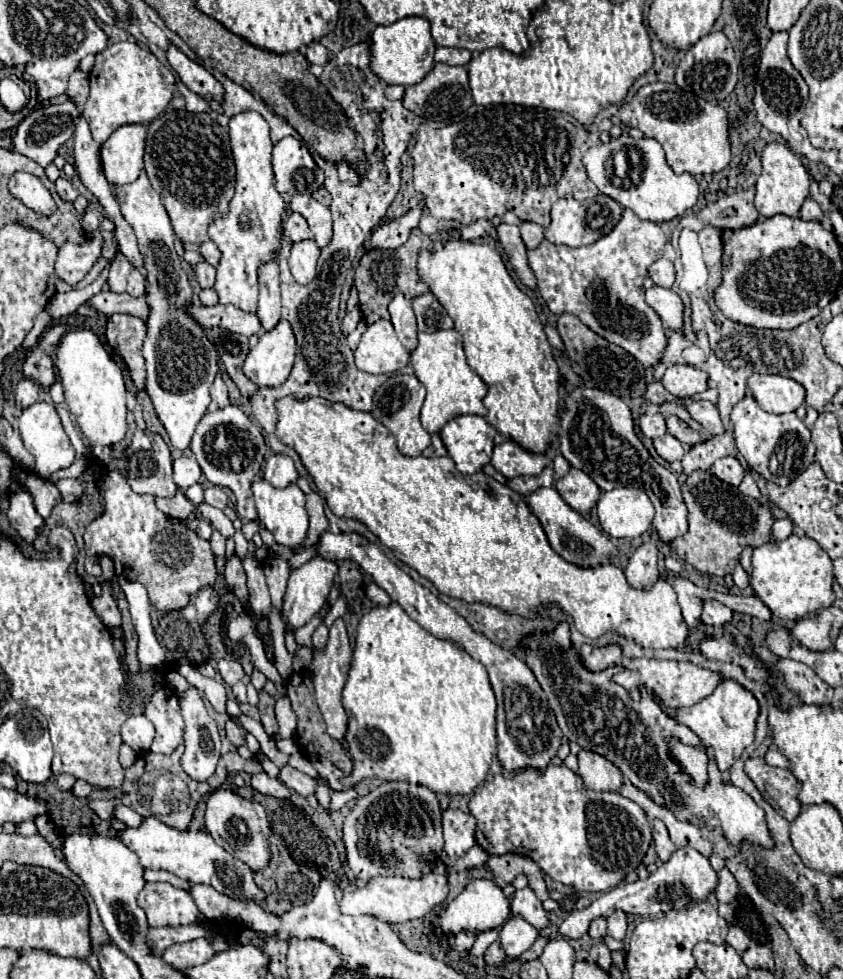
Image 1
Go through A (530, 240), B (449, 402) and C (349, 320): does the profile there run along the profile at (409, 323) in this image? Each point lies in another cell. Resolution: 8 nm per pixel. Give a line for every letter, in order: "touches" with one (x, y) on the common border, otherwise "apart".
A: apart
B: touches (417, 342)
C: apart

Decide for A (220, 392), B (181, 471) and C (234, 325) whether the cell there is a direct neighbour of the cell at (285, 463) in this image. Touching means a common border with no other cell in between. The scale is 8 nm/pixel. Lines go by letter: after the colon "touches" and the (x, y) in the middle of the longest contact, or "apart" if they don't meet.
A: apart
B: apart
C: apart

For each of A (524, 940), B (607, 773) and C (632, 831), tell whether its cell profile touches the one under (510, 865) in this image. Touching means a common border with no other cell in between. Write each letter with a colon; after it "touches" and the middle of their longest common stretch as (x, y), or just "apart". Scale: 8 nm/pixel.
A: apart
B: apart
C: touches (521, 855)

